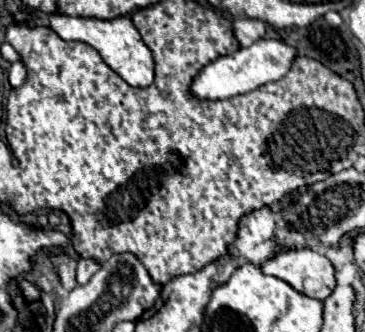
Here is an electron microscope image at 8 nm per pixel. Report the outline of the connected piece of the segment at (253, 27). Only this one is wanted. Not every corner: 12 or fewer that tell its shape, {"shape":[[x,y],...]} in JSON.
{"shape":[[241,16],[233,20],[241,46],[265,36],[261,20]]}

